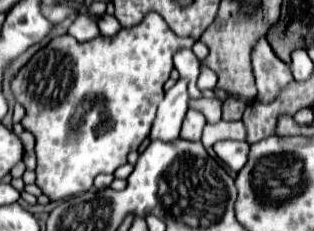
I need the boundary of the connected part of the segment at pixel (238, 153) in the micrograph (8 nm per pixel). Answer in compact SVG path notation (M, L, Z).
M222 140L214 144L214 152L220 160L224 160L234 172L238 172L248 160L248 144L238 140Z

